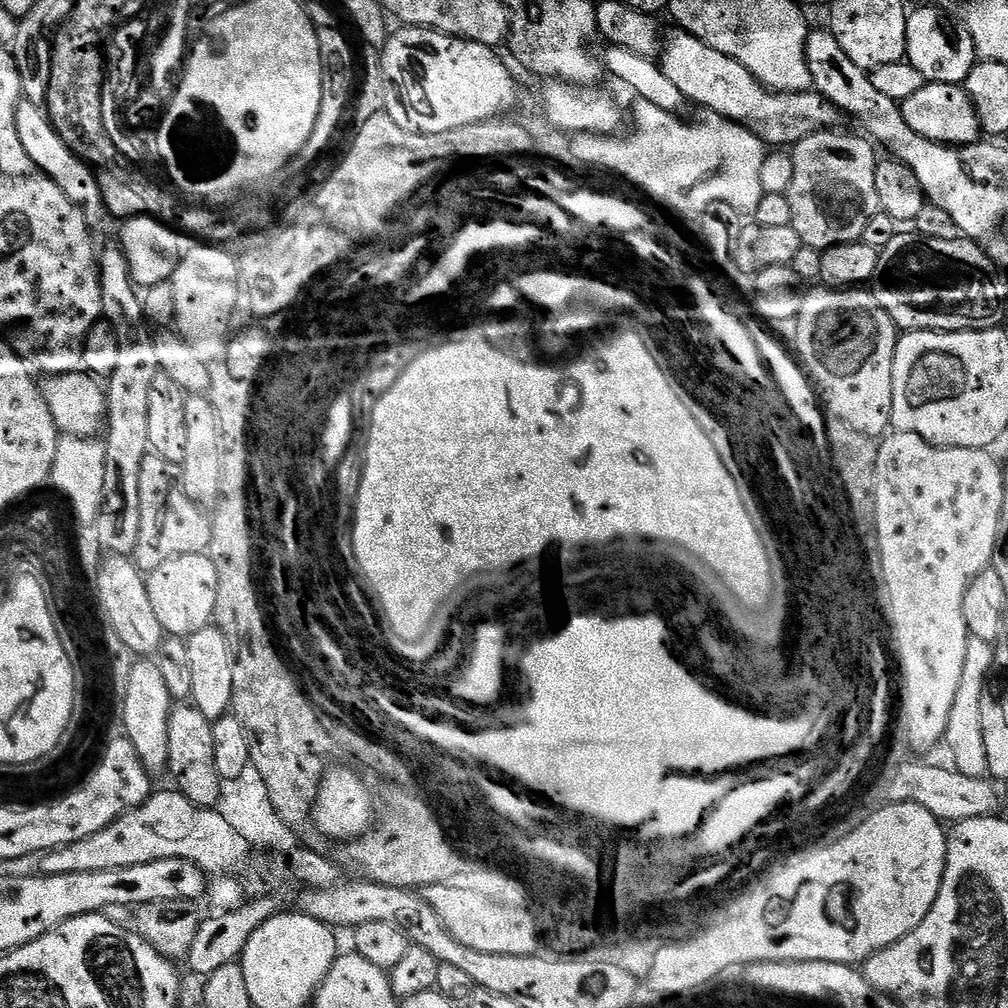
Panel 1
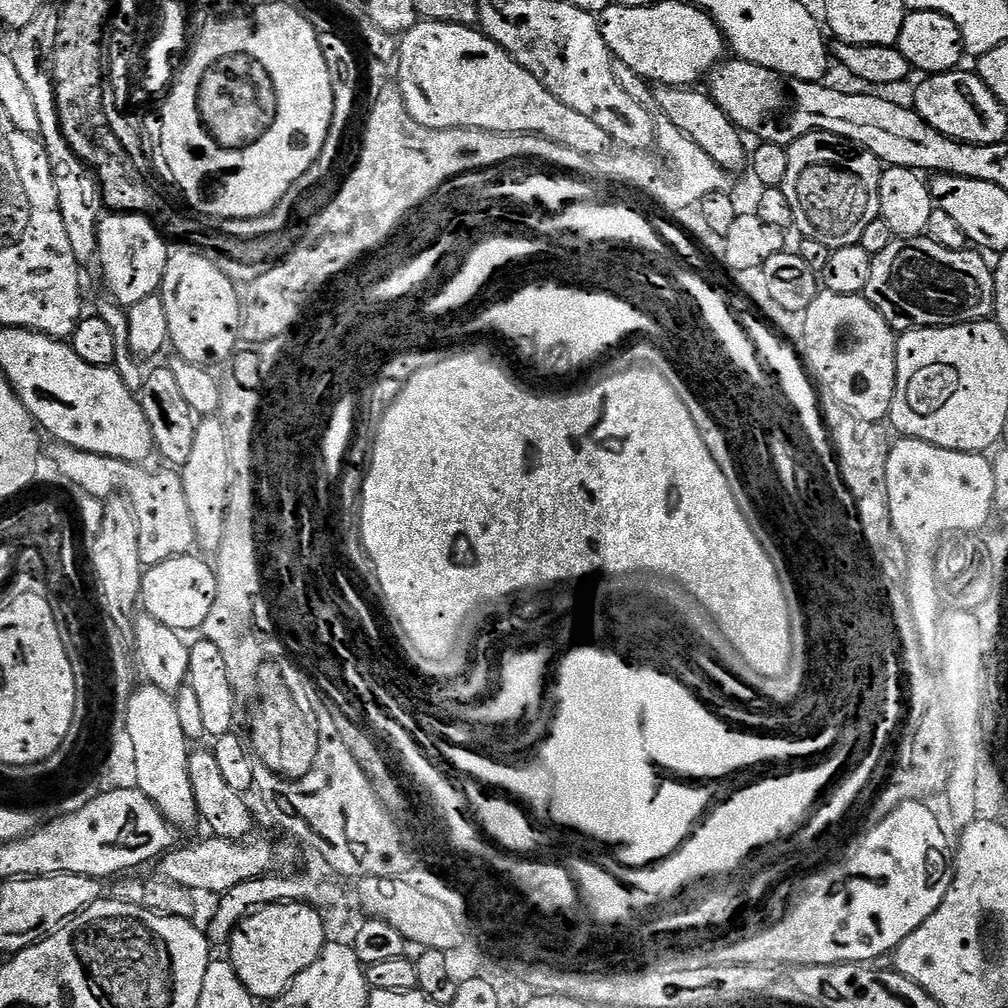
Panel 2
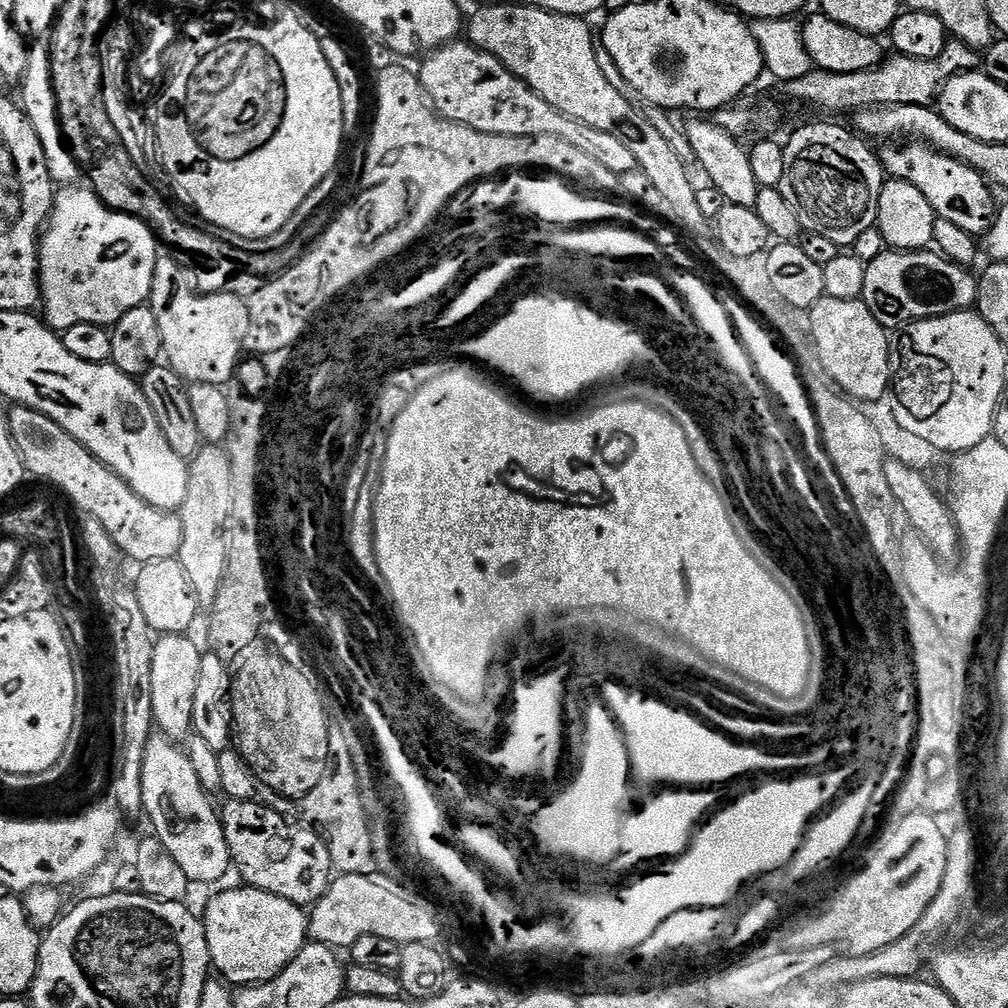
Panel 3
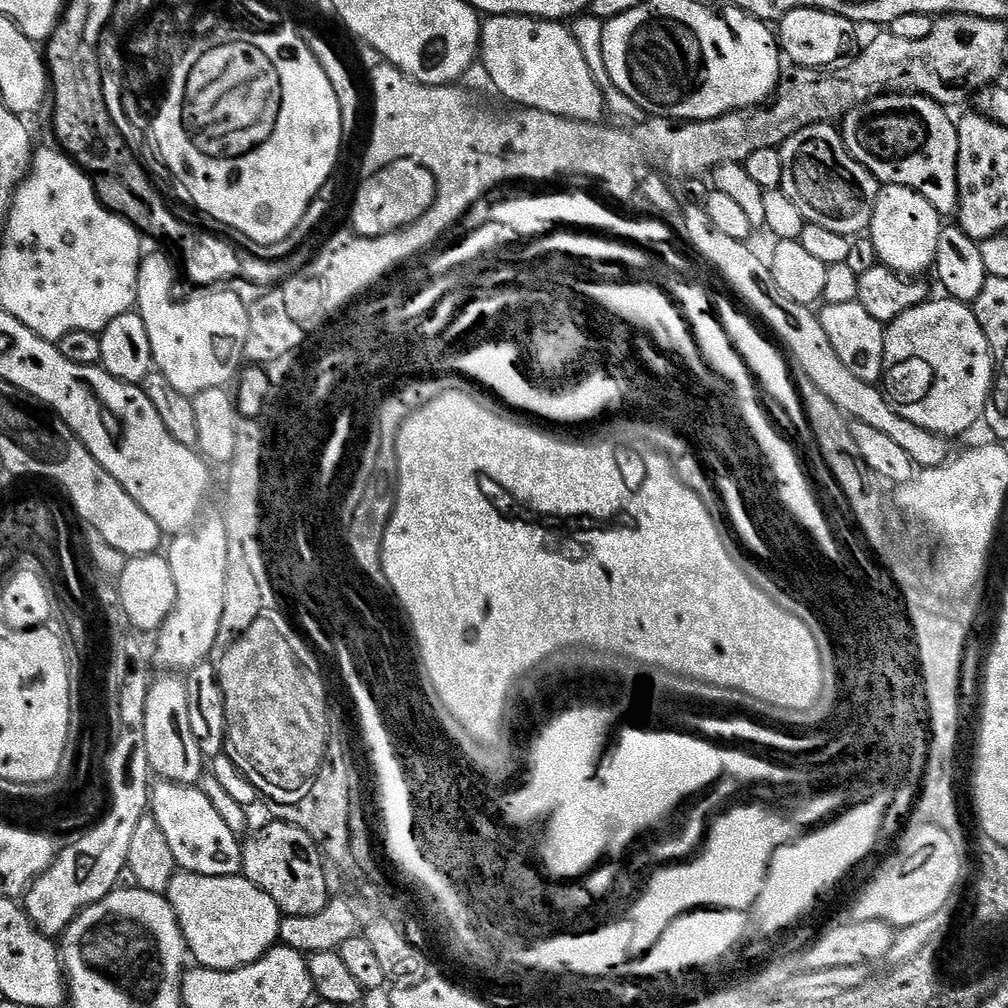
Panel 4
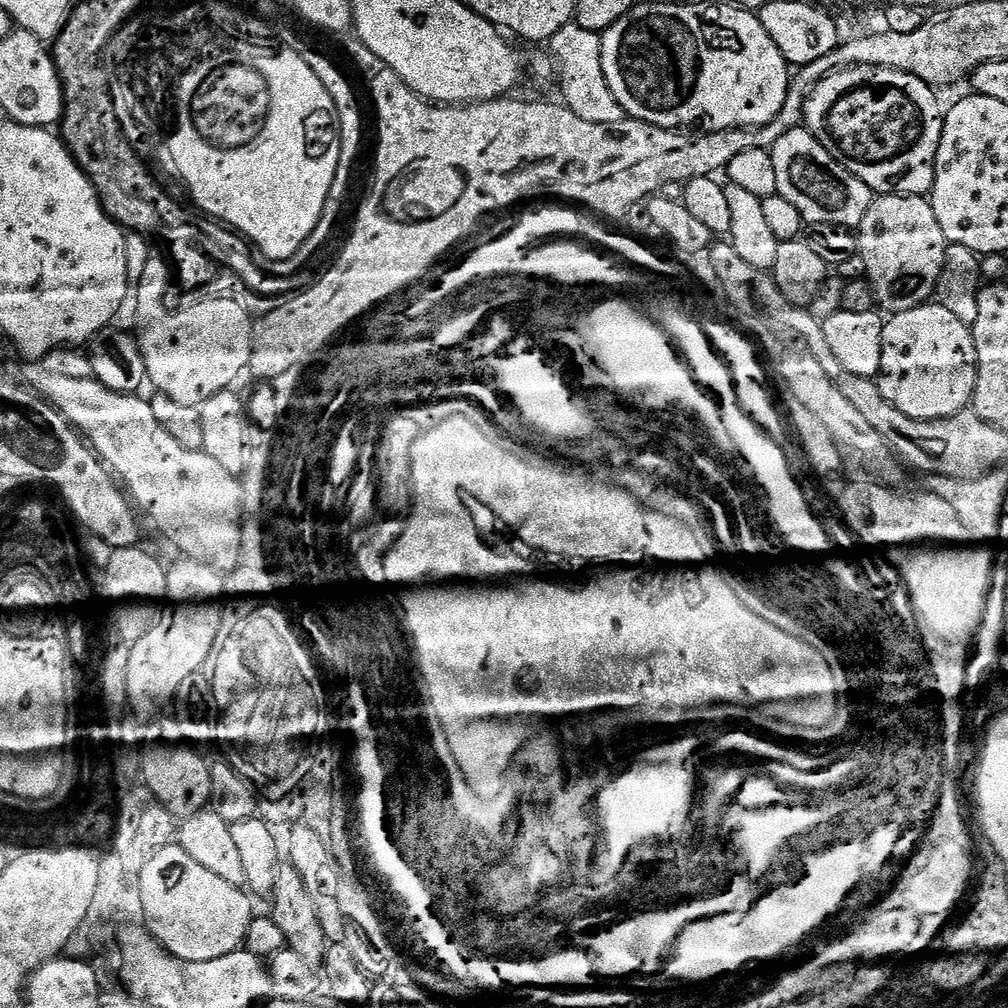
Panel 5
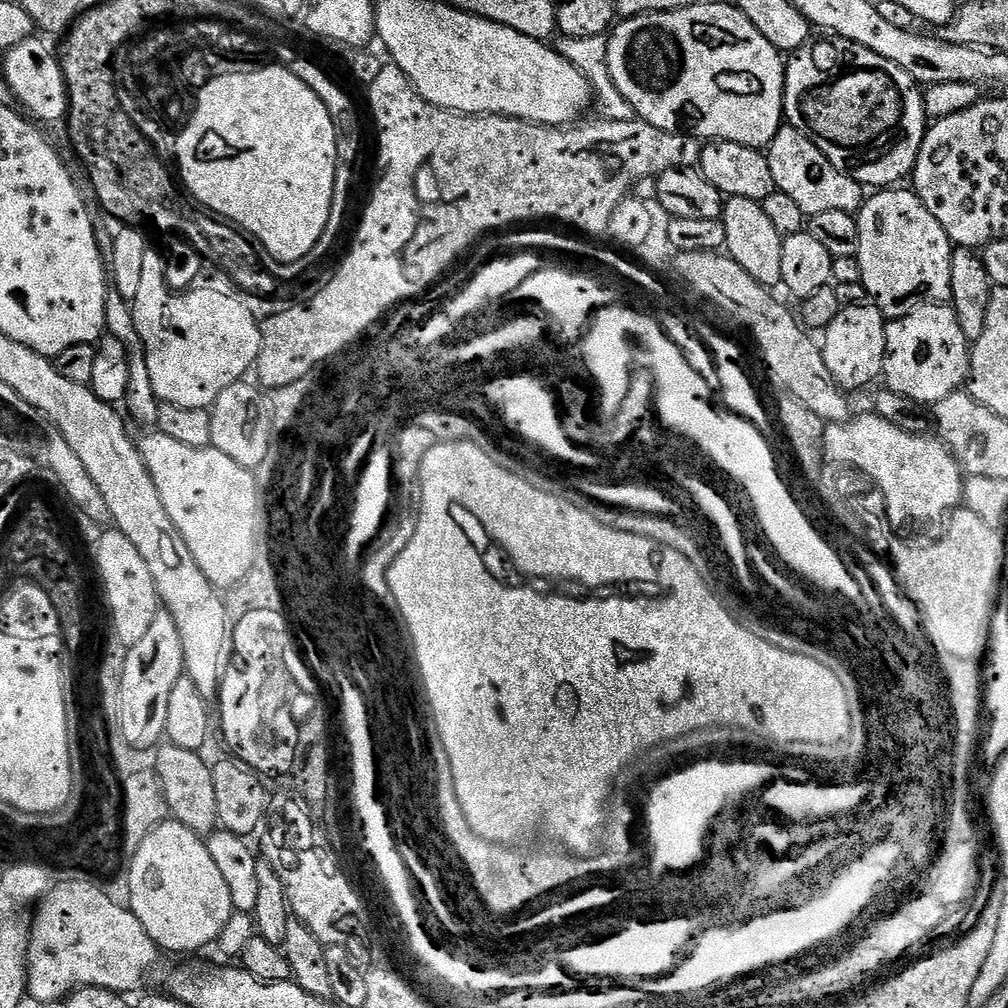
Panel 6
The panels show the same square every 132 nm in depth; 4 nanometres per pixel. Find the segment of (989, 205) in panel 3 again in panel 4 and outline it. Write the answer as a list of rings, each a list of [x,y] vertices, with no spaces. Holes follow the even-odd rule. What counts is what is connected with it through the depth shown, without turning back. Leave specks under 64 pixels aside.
[[[894,92],[883,96],[875,96],[873,100],[868,100],[864,104],[860,104],[856,108],[851,108],[842,117],[842,135],[844,137],[844,145],[851,156],[856,159],[859,164],[866,166],[866,170],[870,170],[870,174],[876,180],[879,180],[881,185],[893,184],[894,186],[906,186],[910,190],[914,190],[918,194],[922,194],[922,198],[926,198],[926,202],[930,202],[930,206],[934,206],[934,210],[940,212],[941,217],[948,218],[948,215],[955,213],[959,209],[959,180],[956,177],[956,166],[958,164],[958,140],[959,130],[957,121],[948,117],[949,109],[945,105],[938,103],[936,100],[931,100],[929,96],[918,96],[911,92]]]

